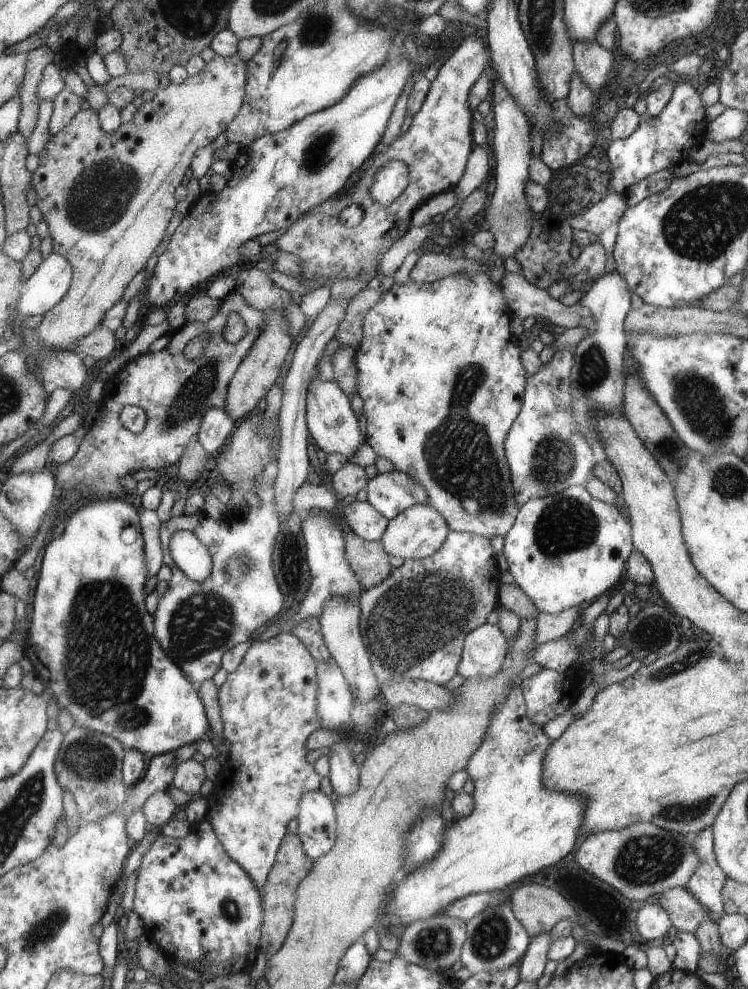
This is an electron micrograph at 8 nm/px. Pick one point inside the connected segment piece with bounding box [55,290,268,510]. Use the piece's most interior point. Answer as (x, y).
(175, 393)

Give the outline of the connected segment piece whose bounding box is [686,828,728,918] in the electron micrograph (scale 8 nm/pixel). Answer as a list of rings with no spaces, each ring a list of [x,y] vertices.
[[[701,830],[696,838],[694,848],[701,858],[698,870],[690,877],[686,888],[701,902],[713,916],[724,915],[724,886],[728,878],[724,868],[716,862],[713,830]]]

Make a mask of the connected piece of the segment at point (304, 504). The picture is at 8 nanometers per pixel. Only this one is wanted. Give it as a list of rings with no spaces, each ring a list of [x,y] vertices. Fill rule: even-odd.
[[[304,481],[294,493],[293,505],[296,511],[300,513],[313,509],[330,512],[334,510],[334,506],[338,506],[338,500],[340,500],[340,497],[332,490],[328,490],[321,484],[315,485]]]

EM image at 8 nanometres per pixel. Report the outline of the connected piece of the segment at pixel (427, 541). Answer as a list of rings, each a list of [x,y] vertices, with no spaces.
[[[417,504],[389,519],[386,530],[381,534],[383,549],[392,556],[406,559],[423,559],[436,553],[449,536],[449,523],[440,511],[432,506]]]

